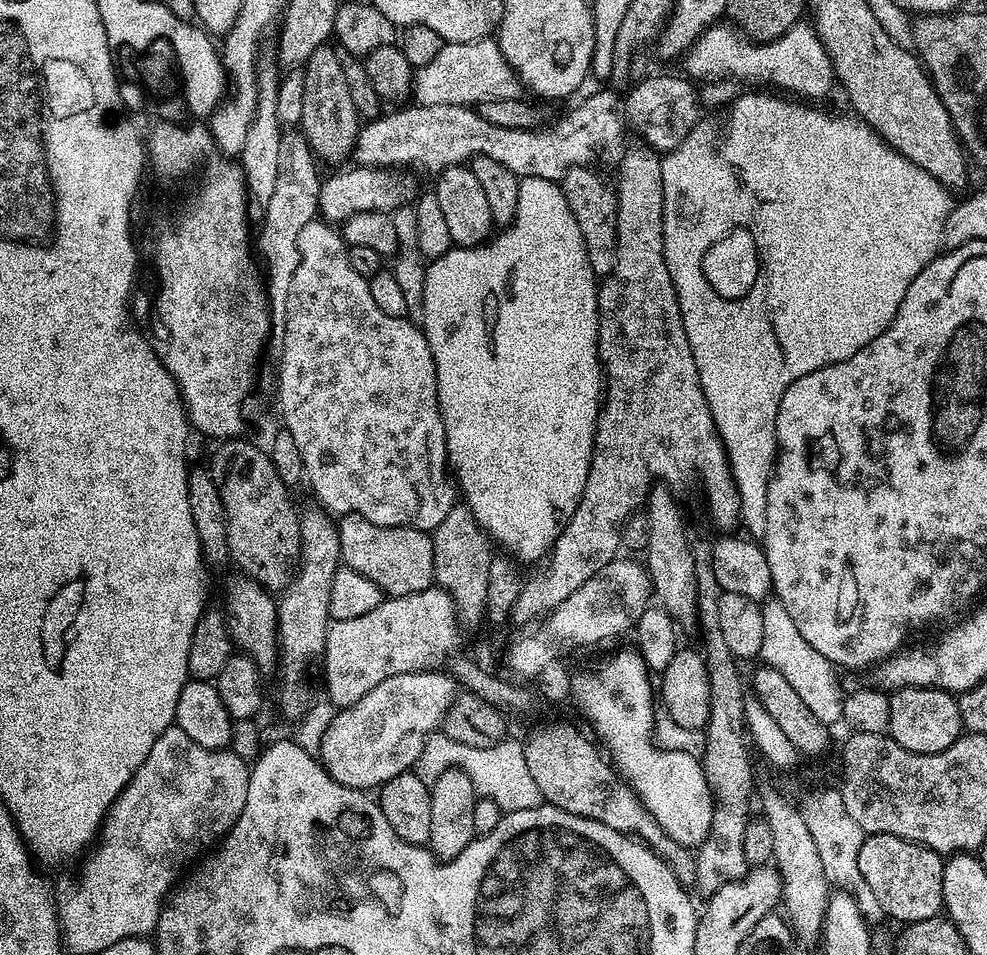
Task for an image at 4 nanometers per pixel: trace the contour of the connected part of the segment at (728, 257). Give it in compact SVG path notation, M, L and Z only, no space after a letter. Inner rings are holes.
M764 90L748 91L752 92L741 91L727 109L729 112L728 121L724 124L724 137L717 142L716 148L714 145L708 144L708 132L704 129L704 126L700 124L696 125L677 148L663 153L660 161L660 169L662 170L662 194L664 195L662 222L664 223L664 257L666 258L666 266L670 270L670 278L674 282L674 290L678 294L678 306L682 314L686 338L690 342L690 354L694 354L694 366L698 366L700 389L702 390L702 394L706 394L706 402L710 406L710 414L714 418L716 429L724 443L724 449L728 451L728 465L732 468L732 477L736 479L736 489L740 495L740 518L743 527L748 527L753 532L749 532L753 537L760 538L763 537L764 527L766 526L766 492L768 490L768 483L772 477L772 470L776 466L776 453L778 451L776 447L776 415L778 414L778 406L782 402L782 394L798 378L802 378L822 366L833 364L834 362L842 362L846 358L858 354L858 350L862 350L862 346L874 342L874 338L878 338L878 334L882 334L887 330L890 322L898 314L898 306L902 306L902 298L906 298L906 290L910 290L910 282L914 282L914 278L918 278L918 274L931 260L936 259L938 253L941 251L944 223L952 212L954 200L948 197L951 196L949 189L939 184L930 174L926 174L926 170L909 164L907 158L901 152L897 152L895 148L889 147L872 128L868 127L863 120L857 118L855 115L831 116L828 112L819 112L816 109L819 107L809 106L804 102L793 102L788 98L780 98L784 100L778 100L774 96L767 96L764 93L767 91Z

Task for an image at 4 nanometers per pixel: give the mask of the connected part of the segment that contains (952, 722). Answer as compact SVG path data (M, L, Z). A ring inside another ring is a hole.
M898 688L889 695L890 726L887 735L907 752L938 754L965 731L959 699L941 688Z

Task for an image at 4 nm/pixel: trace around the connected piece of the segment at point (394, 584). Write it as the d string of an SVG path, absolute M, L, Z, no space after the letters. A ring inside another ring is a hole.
M358 514L339 517L336 528L340 536L341 561L347 567L358 570L358 574L362 574L362 578L370 578L370 582L374 582L374 586L378 586L384 591L385 597L409 596L433 587L436 578L434 574L434 546L429 533L417 528L378 526Z

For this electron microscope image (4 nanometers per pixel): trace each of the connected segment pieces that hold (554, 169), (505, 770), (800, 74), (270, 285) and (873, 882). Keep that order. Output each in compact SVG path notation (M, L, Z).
M605 91L586 97L584 108L574 109L572 117L561 128L541 126L510 130L486 122L479 111L466 104L400 106L397 112L369 120L359 129L354 160L360 166L389 170L395 169L395 164L409 164L412 168L425 168L431 174L439 174L473 156L485 156L494 158L494 162L502 162L506 170L514 170L521 178L529 176L560 182L572 168L591 165L591 160L600 151L613 158L621 155L620 135L624 132L624 124L615 112L621 97L615 91Z
M433 734L425 742L418 768L421 773L432 778L441 776L443 772L451 768L461 768L474 784L477 797L490 799L500 807L501 813L537 808L539 804L545 803L544 795L538 790L538 785L526 766L523 743L519 739L517 741L512 739L506 738L494 746L479 748L478 746L462 746L462 742L454 742L454 738Z
M716 22L693 42L692 47L683 55L682 63L685 68L683 71L696 82L711 78L731 78L736 82L749 80L752 83L749 85L752 86L773 84L784 91L781 93L807 98L812 102L820 102L816 100L822 99L831 90L832 84L834 88L832 60L822 46L816 29L808 22L797 22L790 30L786 30L786 34L765 44L748 39L727 23Z
M288 130L280 137L280 145L278 146L278 182L274 182L274 198L270 198L270 202L263 207L264 212L264 229L260 232L260 248L258 244L258 252L264 255L264 268L268 271L266 275L266 291L268 294L268 306L272 314L272 330L271 335L276 338L283 337L284 334L284 319L286 318L286 302L290 298L290 286L294 282L294 270L298 268L298 262L300 261L300 255L298 254L298 234L302 234L302 226L306 226L306 222L317 219L318 209L320 207L320 186L322 183L322 175L316 170L316 164L318 165L317 157L314 155L311 146L307 142L307 138L304 136L303 131L300 130Z
M890 834L865 835L862 850L858 850L858 870L862 870L866 886L870 886L874 898L878 898L878 906L882 906L884 916L904 920L905 925L941 915L944 907L944 861L945 857L925 844L916 844L913 840L903 840Z

